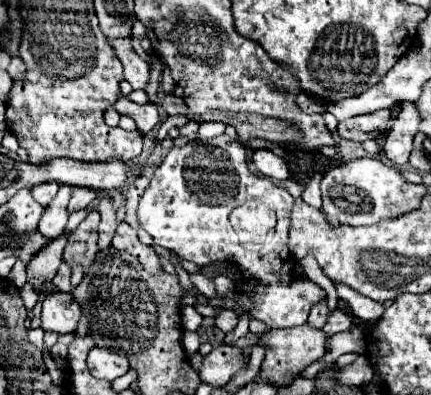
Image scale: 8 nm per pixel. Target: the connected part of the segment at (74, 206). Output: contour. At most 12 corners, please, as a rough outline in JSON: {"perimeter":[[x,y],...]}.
{"perimeter":[[75,187],[69,213],[87,209],[97,199],[93,189]]}

